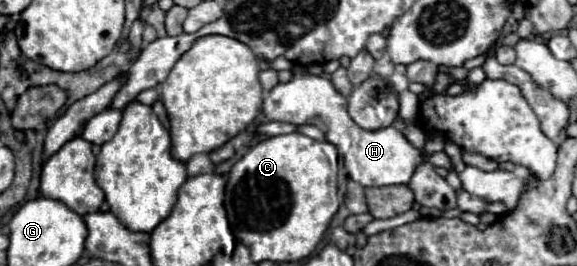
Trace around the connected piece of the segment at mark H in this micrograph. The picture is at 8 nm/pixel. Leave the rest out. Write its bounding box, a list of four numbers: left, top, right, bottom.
[345,121,423,187]

